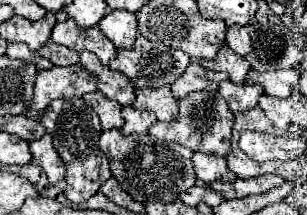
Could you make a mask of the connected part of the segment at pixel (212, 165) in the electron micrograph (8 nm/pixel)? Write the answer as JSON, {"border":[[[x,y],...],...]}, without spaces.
{"border":[[[194,154],[192,156],[192,166],[194,166],[196,178],[204,184],[210,184],[214,180],[222,180],[222,182],[236,180],[236,174],[230,172],[228,166],[226,166],[226,158],[220,158],[220,156]]]}

